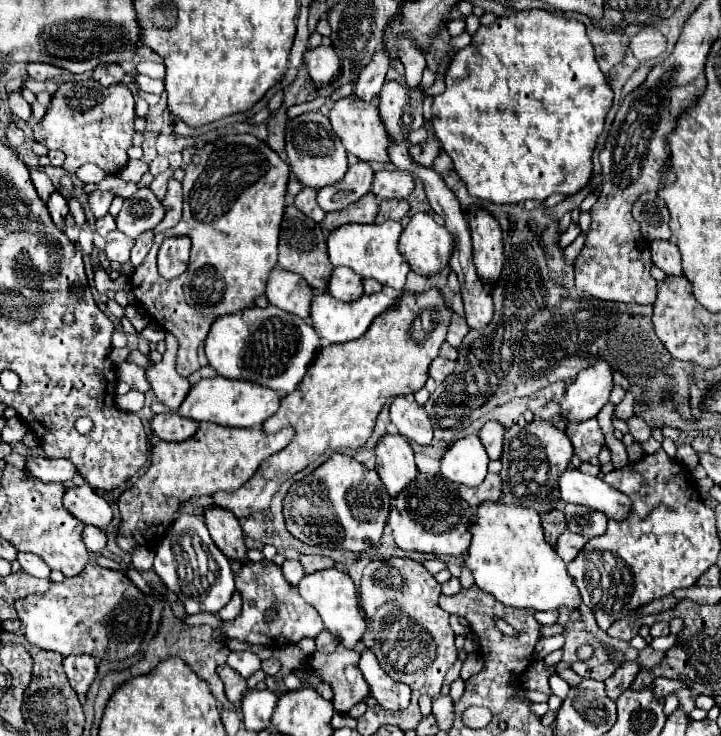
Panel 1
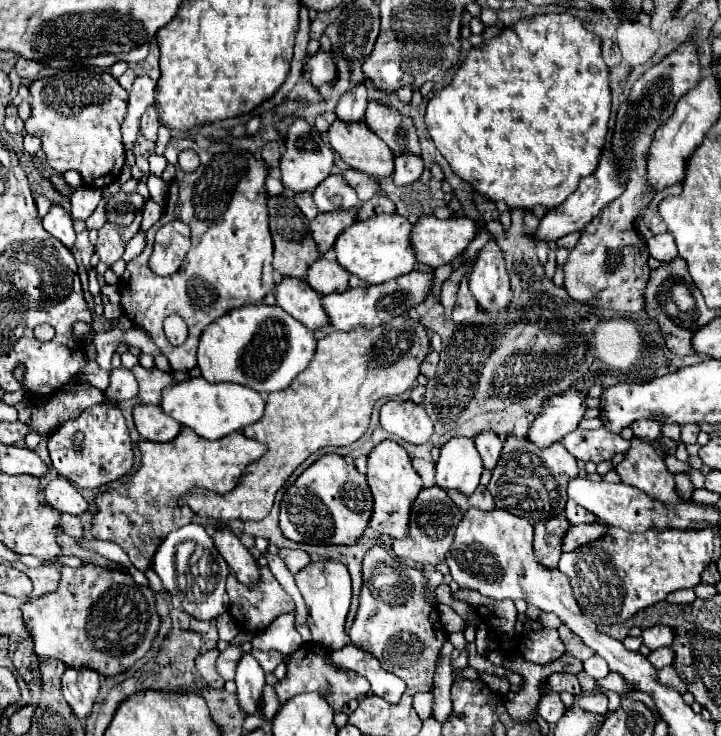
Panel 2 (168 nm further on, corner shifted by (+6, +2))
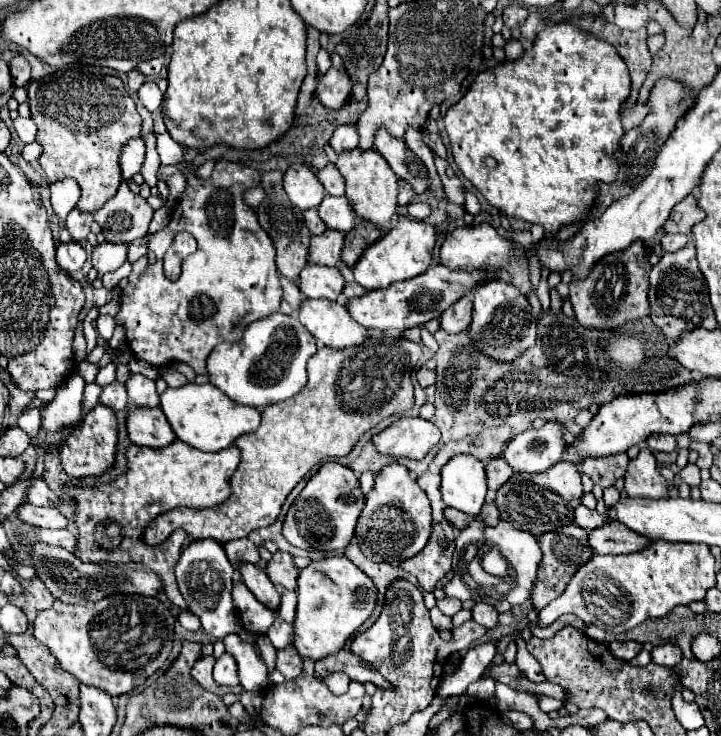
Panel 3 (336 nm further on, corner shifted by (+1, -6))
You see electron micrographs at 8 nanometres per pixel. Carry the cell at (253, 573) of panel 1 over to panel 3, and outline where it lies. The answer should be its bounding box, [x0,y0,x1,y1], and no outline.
[231,580,275,636]

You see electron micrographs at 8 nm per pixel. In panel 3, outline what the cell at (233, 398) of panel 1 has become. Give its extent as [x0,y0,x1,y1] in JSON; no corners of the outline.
[161,382,261,452]

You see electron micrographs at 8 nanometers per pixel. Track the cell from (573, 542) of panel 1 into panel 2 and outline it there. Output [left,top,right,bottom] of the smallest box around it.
[562,522,604,552]

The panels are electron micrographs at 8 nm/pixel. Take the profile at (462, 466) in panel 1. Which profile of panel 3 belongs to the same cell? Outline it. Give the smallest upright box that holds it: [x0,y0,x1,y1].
[441,454,487,516]

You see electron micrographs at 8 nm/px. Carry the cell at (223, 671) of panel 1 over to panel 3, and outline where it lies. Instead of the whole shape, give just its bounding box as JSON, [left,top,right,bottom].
[191,656,231,696]

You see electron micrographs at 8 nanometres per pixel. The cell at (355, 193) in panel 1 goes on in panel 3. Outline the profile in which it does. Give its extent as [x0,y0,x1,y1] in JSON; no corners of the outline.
[319,194,357,232]

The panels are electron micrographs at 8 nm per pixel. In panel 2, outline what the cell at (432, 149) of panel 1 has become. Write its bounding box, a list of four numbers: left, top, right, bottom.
[394,154,424,186]

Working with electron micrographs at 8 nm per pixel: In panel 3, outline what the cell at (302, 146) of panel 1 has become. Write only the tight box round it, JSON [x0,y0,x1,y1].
[283,164,325,210]

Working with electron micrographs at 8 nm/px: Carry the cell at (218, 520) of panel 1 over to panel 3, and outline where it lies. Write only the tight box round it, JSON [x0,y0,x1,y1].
[239,564,281,610]

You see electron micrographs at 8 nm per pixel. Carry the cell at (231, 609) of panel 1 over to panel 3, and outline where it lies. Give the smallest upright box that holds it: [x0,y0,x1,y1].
[223,634,269,692]

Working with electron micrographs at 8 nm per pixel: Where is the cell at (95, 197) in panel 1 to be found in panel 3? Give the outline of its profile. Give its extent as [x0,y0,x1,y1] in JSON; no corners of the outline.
[65,210,93,242]

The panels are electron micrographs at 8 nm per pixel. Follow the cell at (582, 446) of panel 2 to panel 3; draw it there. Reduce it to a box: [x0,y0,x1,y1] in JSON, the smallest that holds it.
[579,454,627,488]

